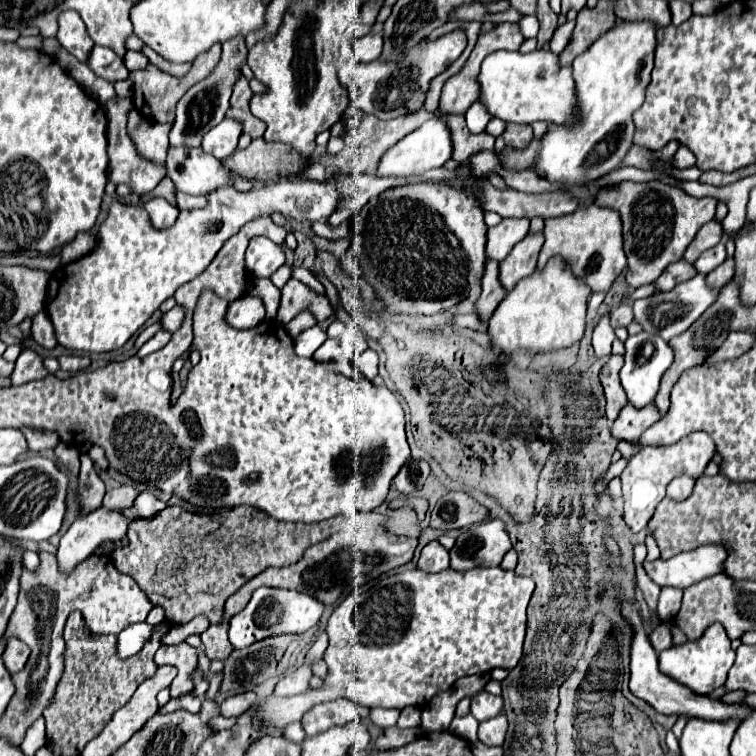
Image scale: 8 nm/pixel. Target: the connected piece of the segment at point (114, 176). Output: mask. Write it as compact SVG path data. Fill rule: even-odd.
M117 98L117 100L109 100L105 104L105 114L107 114L108 128L108 178L115 184L127 184L131 188L131 194L147 194L151 192L165 176L165 166L159 166L155 162L149 162L145 158L141 158L135 152L135 146L127 134L127 112L131 110L131 100L129 98Z

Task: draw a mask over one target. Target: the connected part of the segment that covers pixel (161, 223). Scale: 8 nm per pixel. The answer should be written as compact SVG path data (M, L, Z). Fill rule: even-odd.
M151 198L149 202L145 202L145 210L149 212L151 224L155 228L169 228L179 214L179 210L171 206L165 198Z

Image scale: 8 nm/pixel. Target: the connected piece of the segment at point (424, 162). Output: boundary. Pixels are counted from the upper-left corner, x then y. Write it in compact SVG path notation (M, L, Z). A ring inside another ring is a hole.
M431 118L423 126L419 126L417 130L413 130L405 138L401 138L395 146L391 146L383 154L383 158L379 160L379 166L377 166L377 174L381 174L381 178L385 178L385 176L391 176L391 178L421 176L431 168L441 168L451 158L451 152L453 152L453 148L451 148L451 136L449 136L447 126L439 118Z

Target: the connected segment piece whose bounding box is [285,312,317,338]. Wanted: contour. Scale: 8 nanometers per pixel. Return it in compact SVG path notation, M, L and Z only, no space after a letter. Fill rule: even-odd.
M303 312L303 314L297 314L285 328L287 328L287 332L295 338L295 336L299 336L303 330L307 330L307 328L313 326L313 324L317 324L315 318L313 318L313 314L311 314L311 312Z

